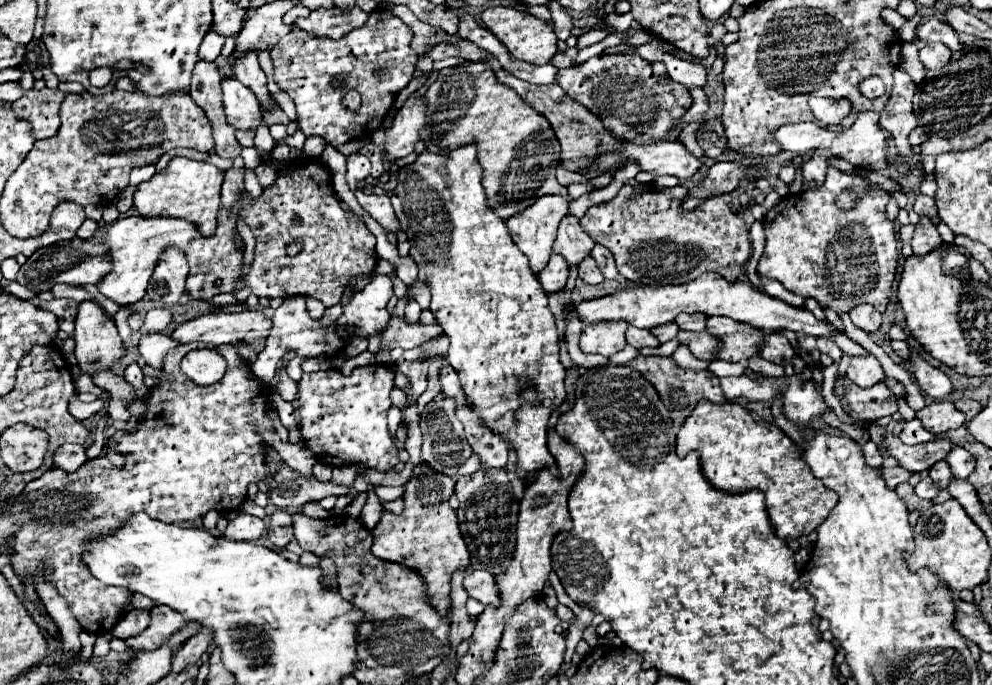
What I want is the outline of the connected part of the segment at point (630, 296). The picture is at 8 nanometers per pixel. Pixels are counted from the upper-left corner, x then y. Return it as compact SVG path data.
M714 272L702 274L700 278L688 284L680 284L680 286L676 284L674 286L638 286L630 290L620 290L620 292L602 296L602 298L584 300L576 306L576 314L582 322L594 324L594 322L604 322L604 320L624 320L628 324L634 324L636 328L654 328L654 326L672 322L680 312L688 312L688 314L702 312L706 316L728 316L736 322L762 328L764 332L788 328L796 334L804 332L816 338L832 338L830 334L832 326L816 320L810 310L794 308L778 298L762 294L748 282L730 284L720 274L714 274Z

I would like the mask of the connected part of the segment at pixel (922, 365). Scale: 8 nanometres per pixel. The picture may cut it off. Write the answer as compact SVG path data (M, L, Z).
M912 352L912 360L910 362L912 362L912 374L914 374L920 390L926 392L930 398L942 400L942 398L946 398L952 392L952 382L942 370L930 366L924 358L920 358L914 352Z

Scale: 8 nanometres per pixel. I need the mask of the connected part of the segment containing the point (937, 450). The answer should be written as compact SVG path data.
M892 424L888 426L888 436L886 436L884 444L886 444L888 454L894 456L898 460L898 464L902 468L906 468L908 472L922 472L922 470L934 466L934 462L944 460L946 454L954 446L954 442L946 437L916 445L902 444L900 438L892 434Z

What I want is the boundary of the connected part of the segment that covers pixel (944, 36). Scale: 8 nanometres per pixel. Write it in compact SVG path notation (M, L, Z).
M930 18L930 20L926 20L924 24L920 24L920 26L916 28L916 38L922 40L922 42L926 42L926 44L942 42L942 44L946 44L952 52L962 50L962 44L960 44L958 36L954 34L954 30L952 30L948 24L940 22L938 18Z

